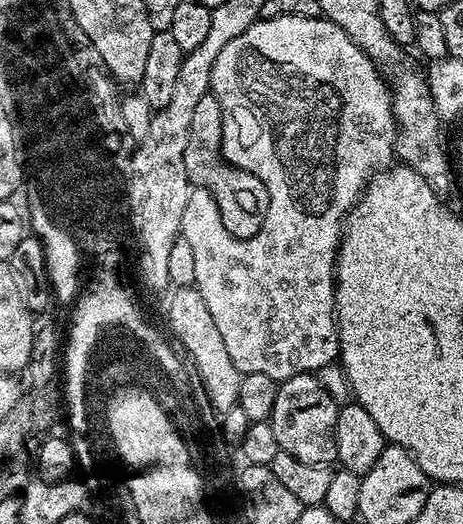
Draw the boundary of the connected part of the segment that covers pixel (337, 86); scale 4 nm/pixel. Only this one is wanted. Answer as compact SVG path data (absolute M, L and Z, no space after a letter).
M276 16L262 20L258 18L239 38L231 38L223 50L219 50L219 58L215 58L215 66L211 70L211 82L209 83L211 94L223 106L223 146L221 153L225 155L228 164L234 164L236 168L247 170L267 186L269 205L267 206L267 218L255 234L255 238L240 240L235 238L223 226L223 218L216 210L209 212L196 212L190 210L183 214L181 234L187 238L195 257L195 286L199 294L203 294L203 302L207 302L207 310L211 313L211 319L223 338L223 346L227 346L227 358L235 364L243 374L267 374L278 382L289 380L304 372L316 374L323 366L334 363L338 359L337 347L337 307L335 306L335 269L337 266L337 250L341 247L341 234L345 218L357 204L357 199L365 191L373 172L380 173L394 159L395 145L397 143L397 124L393 121L393 98L389 94L389 86L385 83L381 71L335 26L335 22L324 19L321 16L315 18L303 18L302 16Z

